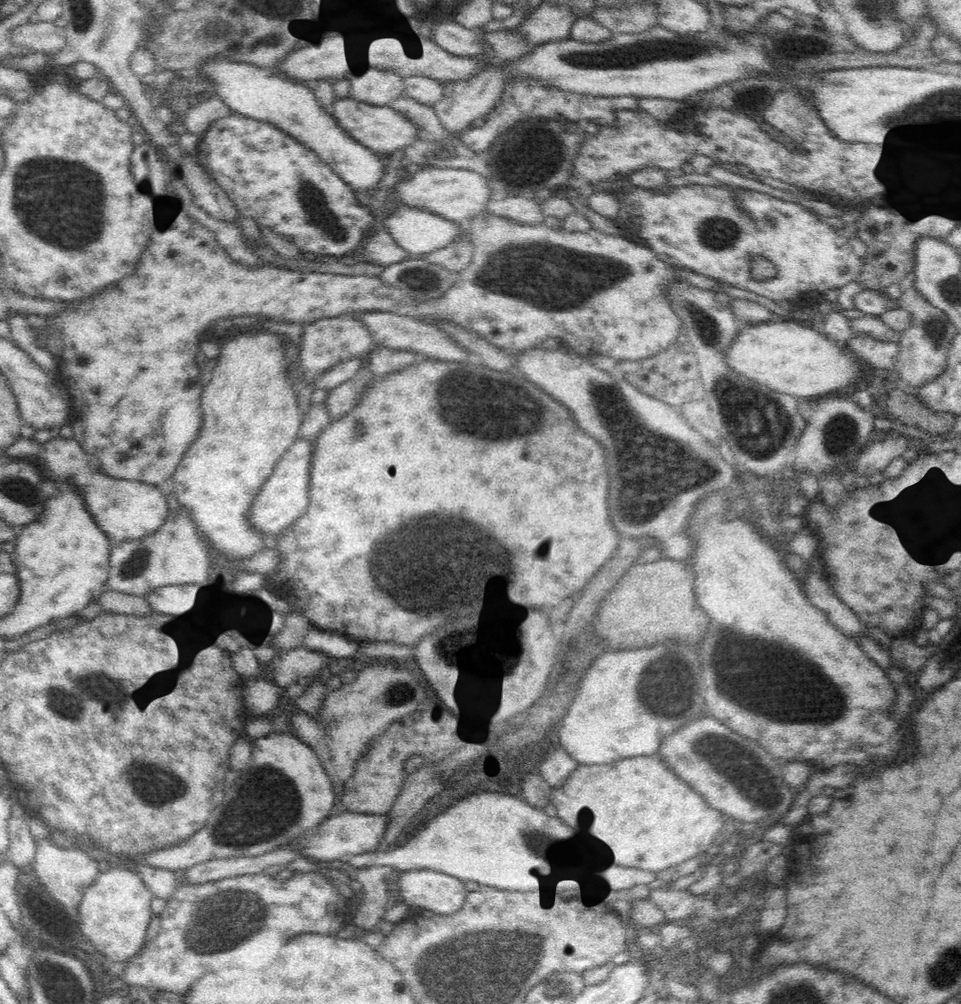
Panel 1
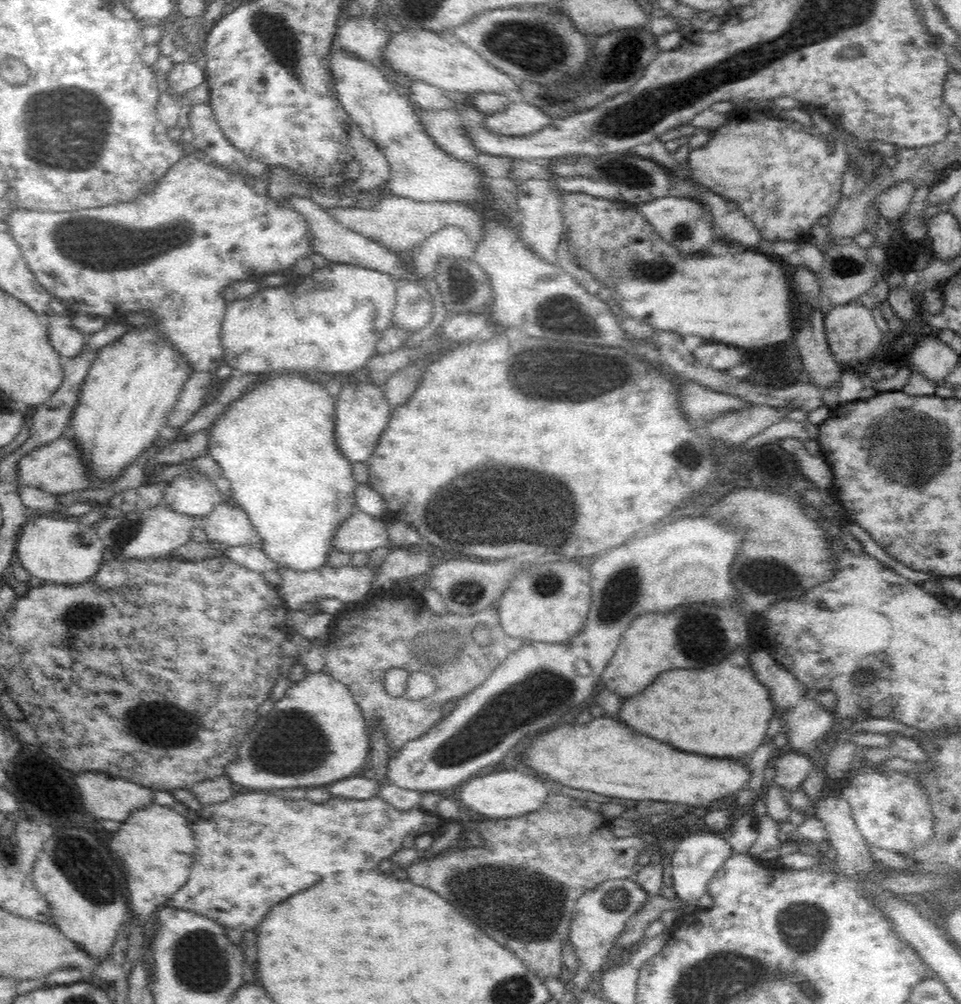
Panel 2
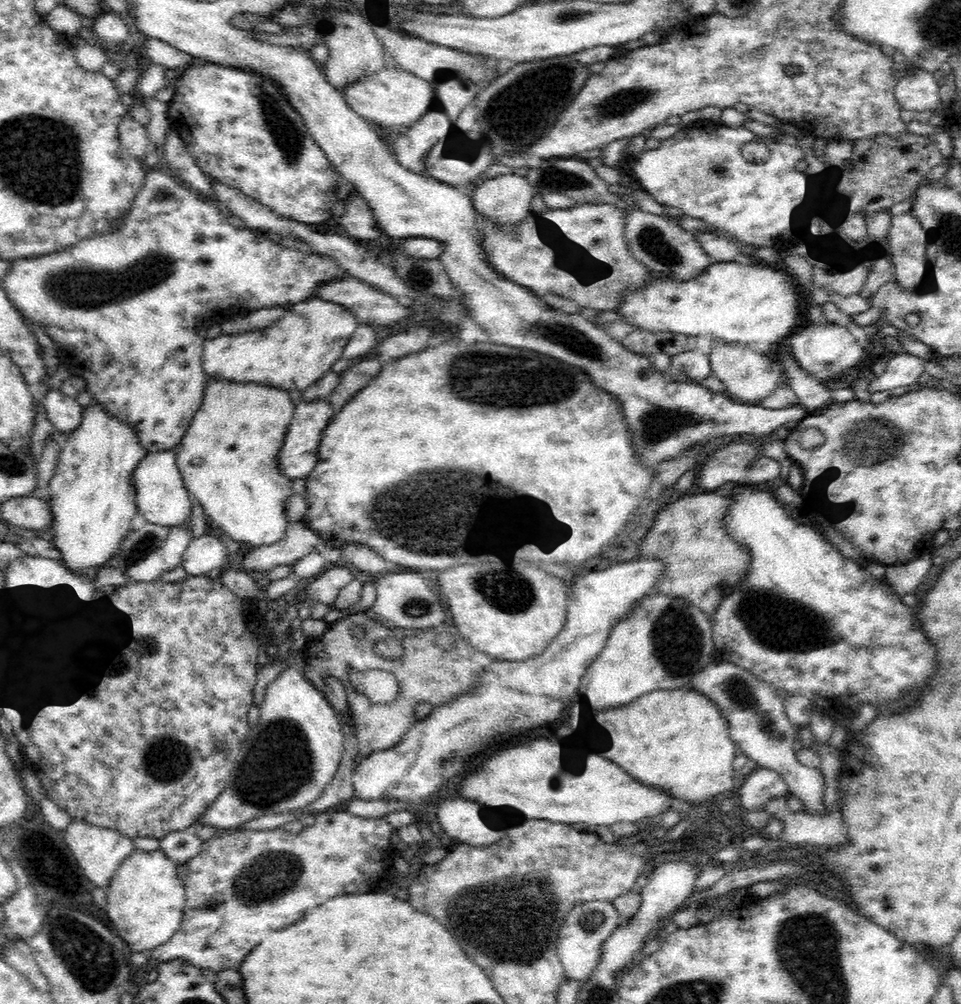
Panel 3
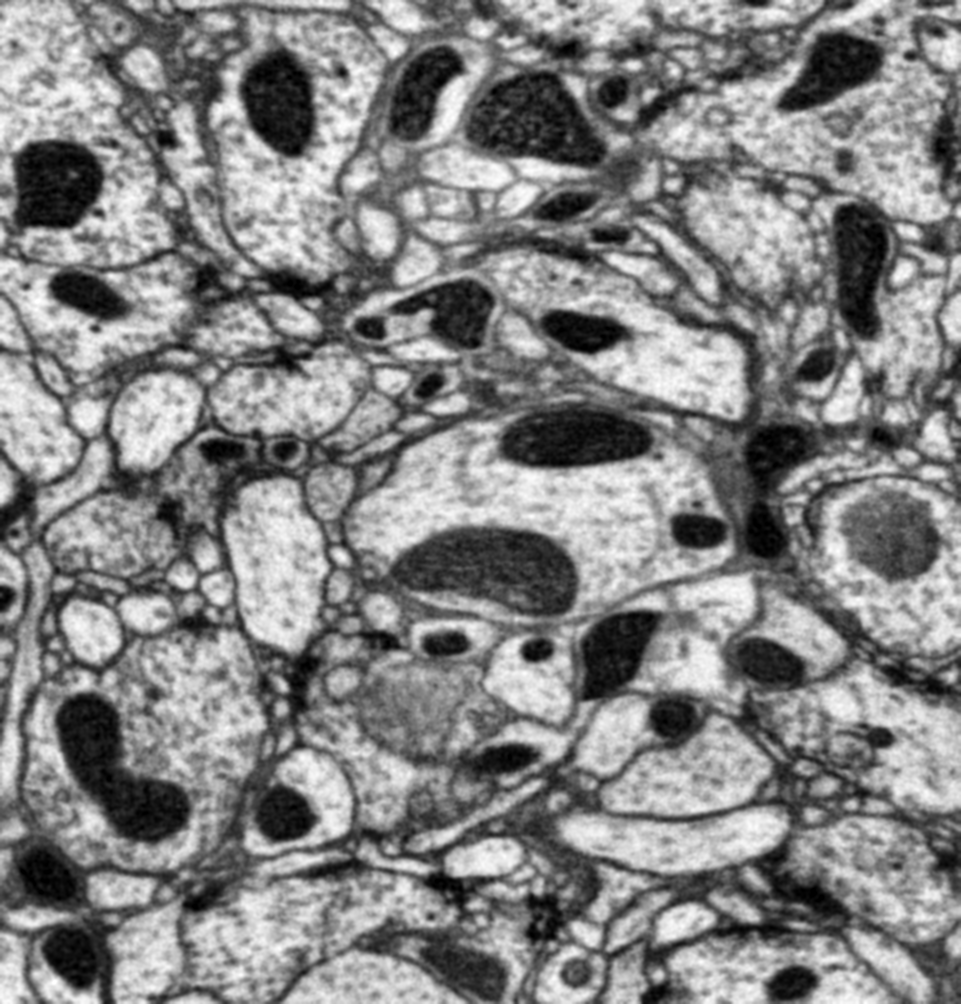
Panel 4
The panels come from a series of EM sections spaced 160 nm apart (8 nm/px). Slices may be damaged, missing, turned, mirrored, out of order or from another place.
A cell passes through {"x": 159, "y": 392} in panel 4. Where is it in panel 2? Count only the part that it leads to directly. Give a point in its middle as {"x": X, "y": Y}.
{"x": 125, "y": 399}

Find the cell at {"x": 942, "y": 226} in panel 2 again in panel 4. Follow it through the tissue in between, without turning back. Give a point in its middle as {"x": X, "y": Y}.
{"x": 959, "y": 318}

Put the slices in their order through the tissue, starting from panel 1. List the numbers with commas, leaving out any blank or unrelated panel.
1, 3, 2, 4

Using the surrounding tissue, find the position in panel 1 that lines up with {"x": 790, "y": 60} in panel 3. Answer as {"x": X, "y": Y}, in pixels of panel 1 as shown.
{"x": 811, "y": 146}

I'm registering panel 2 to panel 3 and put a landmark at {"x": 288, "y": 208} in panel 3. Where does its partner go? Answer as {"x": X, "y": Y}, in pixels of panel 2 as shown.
{"x": 307, "y": 163}

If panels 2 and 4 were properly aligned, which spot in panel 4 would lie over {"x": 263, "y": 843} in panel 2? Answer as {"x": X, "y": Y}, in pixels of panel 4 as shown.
{"x": 256, "y": 921}

